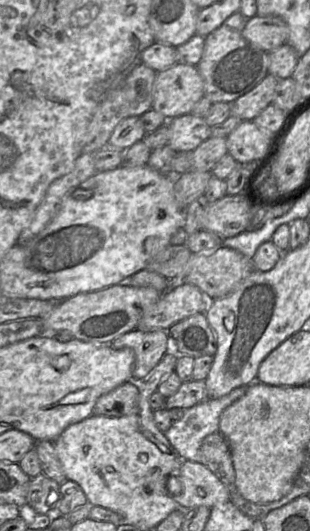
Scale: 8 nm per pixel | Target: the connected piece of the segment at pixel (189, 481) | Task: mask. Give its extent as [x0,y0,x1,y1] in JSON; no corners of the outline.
[169,461,230,510]

